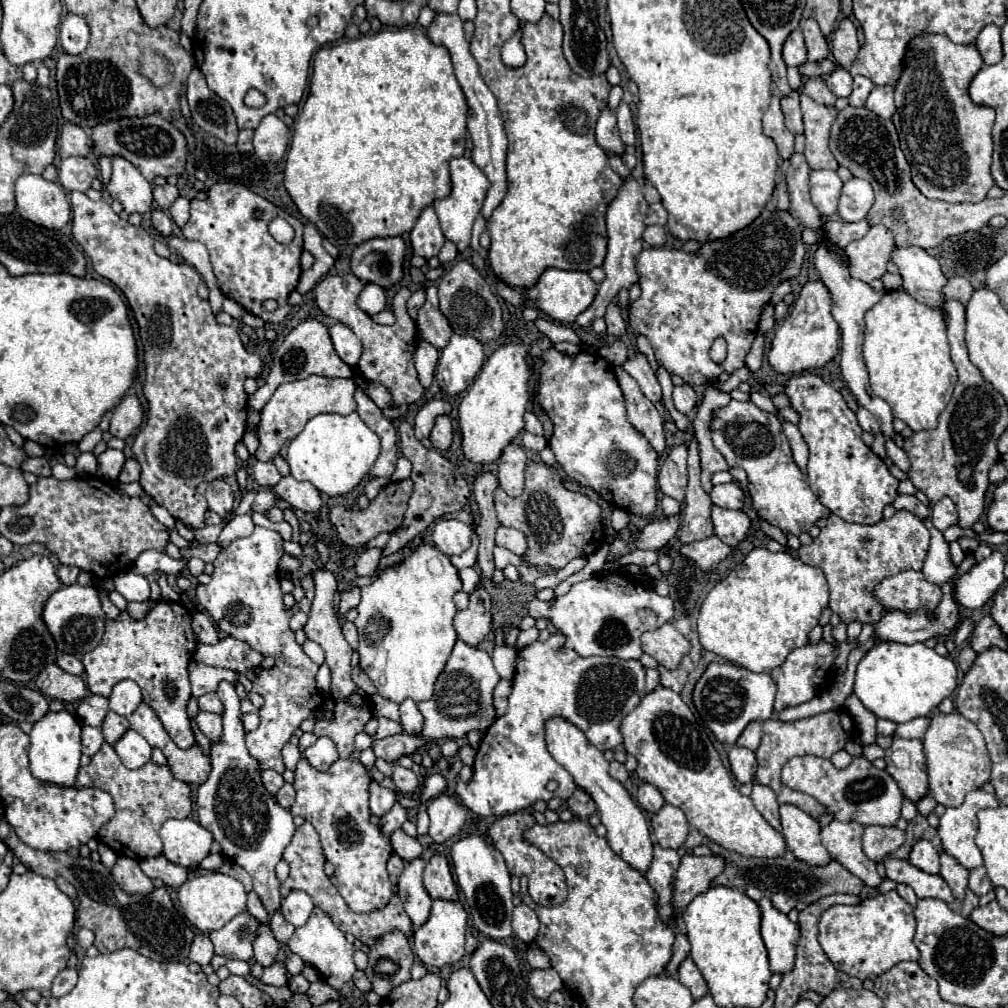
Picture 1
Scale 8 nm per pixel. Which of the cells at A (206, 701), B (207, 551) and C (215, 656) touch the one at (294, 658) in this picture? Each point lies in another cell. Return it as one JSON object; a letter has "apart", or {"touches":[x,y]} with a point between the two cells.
{"A":"apart","B":{"touches":[217,555]},"C":{"touches":[251,648]}}

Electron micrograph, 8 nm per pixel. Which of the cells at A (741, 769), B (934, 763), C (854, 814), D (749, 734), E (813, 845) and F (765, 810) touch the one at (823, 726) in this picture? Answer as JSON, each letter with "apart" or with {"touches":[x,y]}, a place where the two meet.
{"A":{"touches":[756,765]},"B":"apart","C":{"touches":[800,790]},"D":{"touches":[761,736]},"E":{"touches":[801,810]},"F":{"touches":[771,790]}}

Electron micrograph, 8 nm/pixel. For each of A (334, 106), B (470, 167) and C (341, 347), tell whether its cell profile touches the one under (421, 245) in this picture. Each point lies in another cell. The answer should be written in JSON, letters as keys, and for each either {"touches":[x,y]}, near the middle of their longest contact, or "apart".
{"A":{"touches":[418,216]},"B":{"touches":[439,222]},"C":"apart"}

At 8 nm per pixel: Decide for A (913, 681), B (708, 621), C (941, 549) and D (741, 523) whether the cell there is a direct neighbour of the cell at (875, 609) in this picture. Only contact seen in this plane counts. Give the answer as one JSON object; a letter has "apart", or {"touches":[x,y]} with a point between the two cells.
{"A":"apart","B":{"touches":[823,576]},"C":{"touches":[928,548]},"D":"apart"}

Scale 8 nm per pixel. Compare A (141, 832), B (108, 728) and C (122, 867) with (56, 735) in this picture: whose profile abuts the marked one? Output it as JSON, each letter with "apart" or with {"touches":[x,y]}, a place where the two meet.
{"A":{"touches":[76,776]},"B":"apart","C":"apart"}

